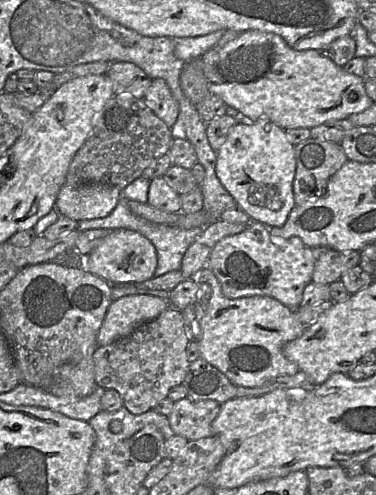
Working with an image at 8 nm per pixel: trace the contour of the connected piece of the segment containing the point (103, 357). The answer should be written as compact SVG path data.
M169 304L169 307L157 318L142 324L129 336L97 347L93 355L95 381L98 386L106 390L116 390L121 395L124 406L133 415L145 413L165 399L172 387L183 384L190 364L187 358L189 342L182 312Z

